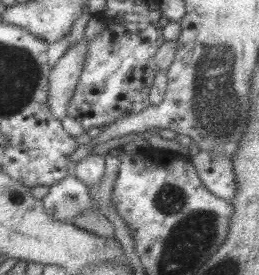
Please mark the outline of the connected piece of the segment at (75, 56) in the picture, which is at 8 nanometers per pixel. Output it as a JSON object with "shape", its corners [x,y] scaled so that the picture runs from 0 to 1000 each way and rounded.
{"shape":[[[309,149],[301,164],[270,171],[266,185],[212,236],[193,276],[189,371],[208,418],[232,436],[266,433],[266,367],[286,356],[301,324],[340,196],[340,149]]]}

